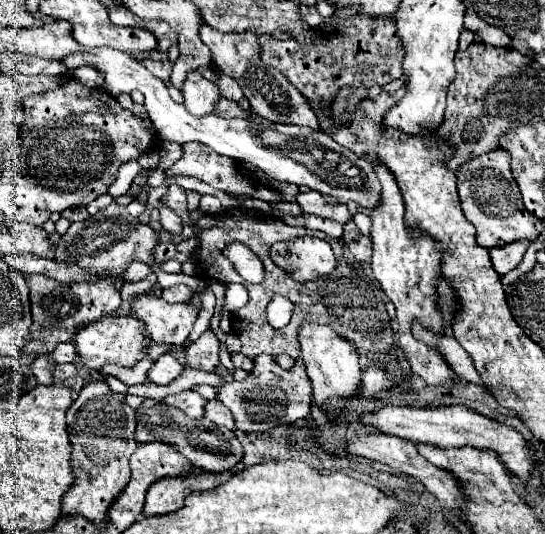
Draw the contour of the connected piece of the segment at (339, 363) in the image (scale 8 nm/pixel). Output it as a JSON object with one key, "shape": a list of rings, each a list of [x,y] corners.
{"shape":[[[311,321],[301,323],[297,339],[299,339],[299,349],[301,349],[301,359],[313,383],[313,403],[315,405],[321,405],[327,399],[351,397],[357,391],[363,365],[361,365],[357,347],[349,339],[341,337],[333,327],[315,325]]]}

